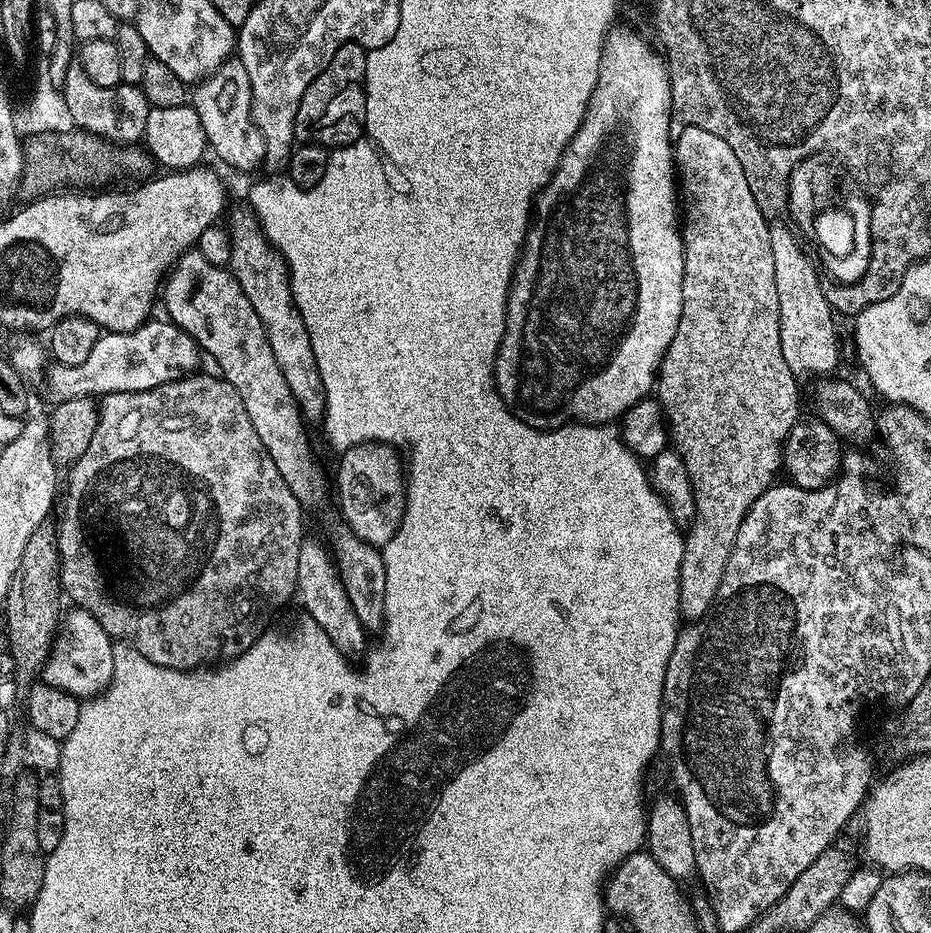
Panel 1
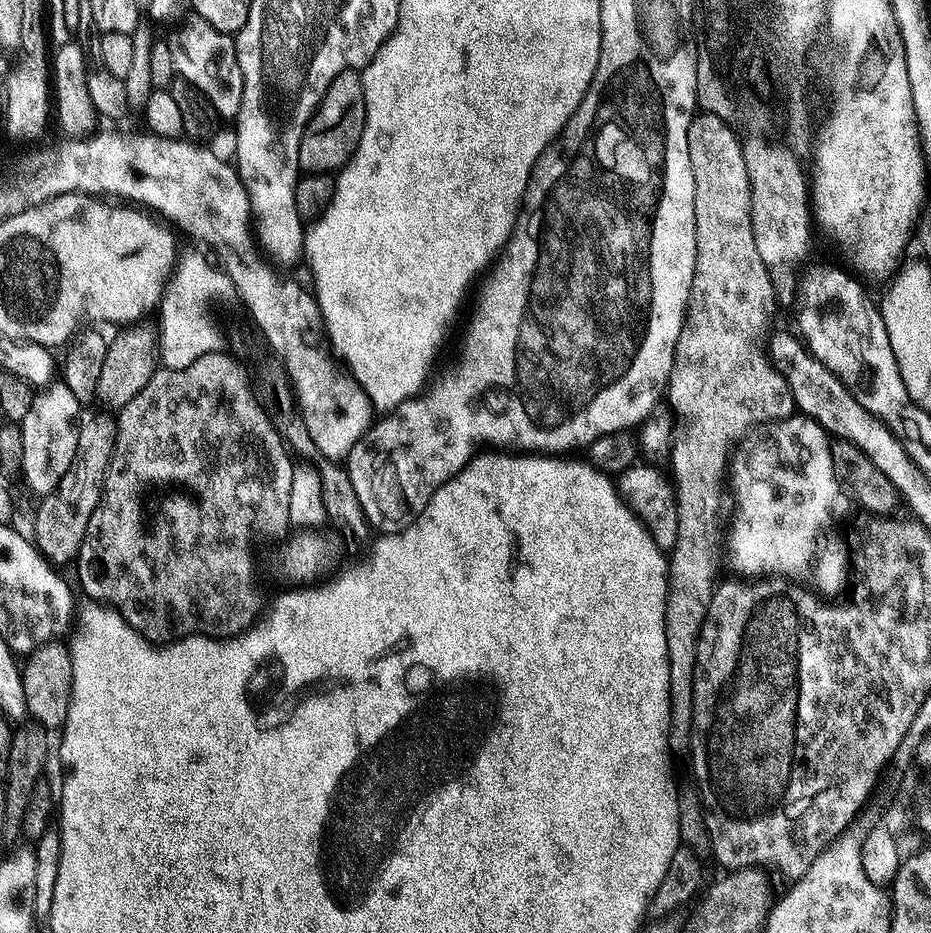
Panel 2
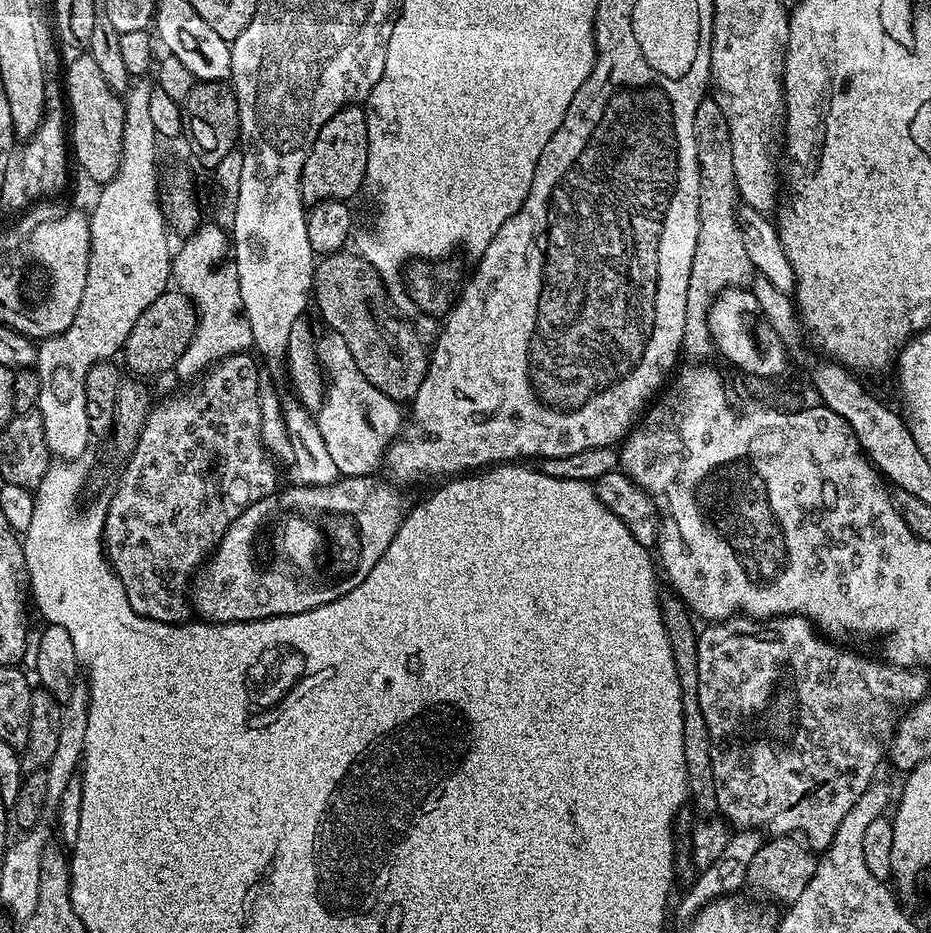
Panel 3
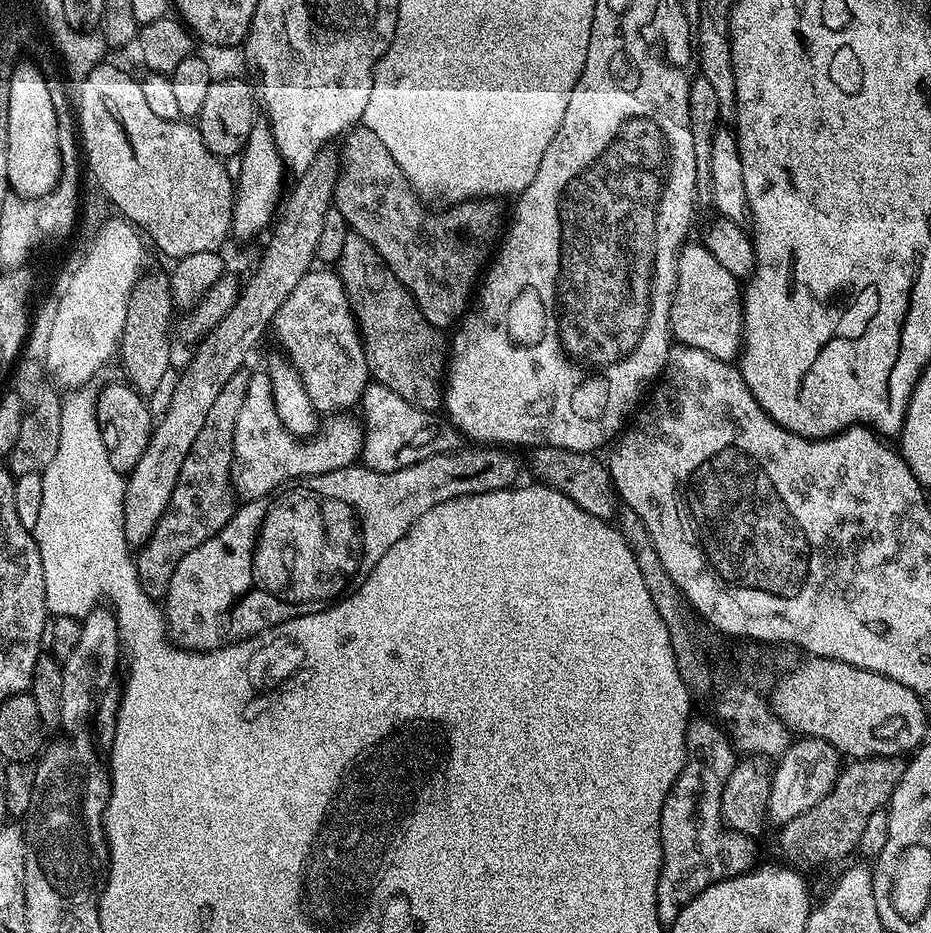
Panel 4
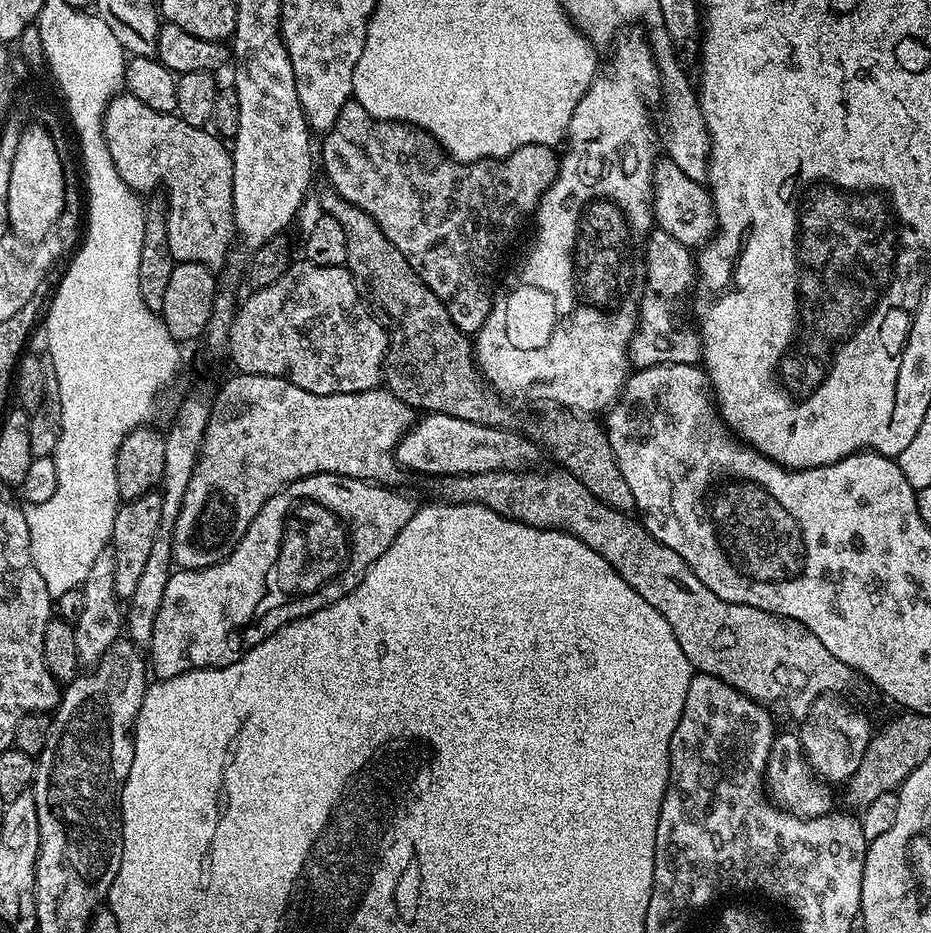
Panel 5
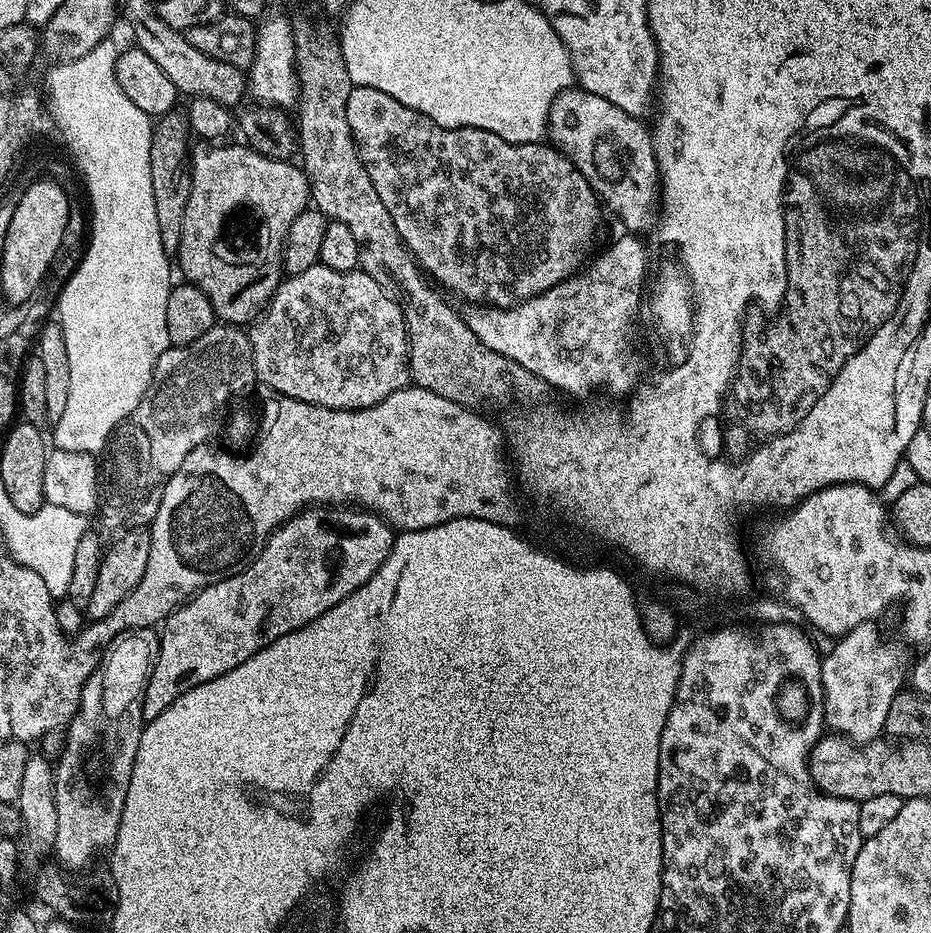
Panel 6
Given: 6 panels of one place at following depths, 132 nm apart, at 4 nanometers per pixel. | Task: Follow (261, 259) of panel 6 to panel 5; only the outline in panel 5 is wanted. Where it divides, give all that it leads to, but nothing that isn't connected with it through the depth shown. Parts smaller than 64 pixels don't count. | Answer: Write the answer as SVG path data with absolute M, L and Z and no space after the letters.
M127 94L113 96L104 112L106 146L118 174L128 183L129 188L144 194L147 188L164 184L168 191L166 234L169 256L176 262L198 262L216 270L224 264L230 251L228 239L232 240L236 231L232 213L232 154L229 145L219 135L208 131L207 127L190 126L177 114L150 110L150 106Z

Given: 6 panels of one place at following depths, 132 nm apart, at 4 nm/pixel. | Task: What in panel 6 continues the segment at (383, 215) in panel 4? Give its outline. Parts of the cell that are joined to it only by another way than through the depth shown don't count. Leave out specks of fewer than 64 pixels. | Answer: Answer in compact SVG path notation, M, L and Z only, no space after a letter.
M353 86L350 90L350 98L346 98L346 122L350 124L360 160L366 166L366 174L370 174L370 182L374 182L374 190L378 190L382 206L390 210L390 218L416 263L441 289L449 288L454 295L461 296L464 300L472 300L468 302L483 302L490 308L511 308L522 300L541 296L546 290L555 288L563 280L567 280L581 267L579 264L584 251L595 242L596 235L600 232L602 204L596 191L592 189L590 182L586 182L576 164L570 162L570 158L563 156L557 148L547 142L511 144L498 138L498 134L490 130L438 126L438 122L434 122L426 114L410 106L402 106L398 98L390 98L390 94L382 94L382 90L374 90L370 86L361 88Z

